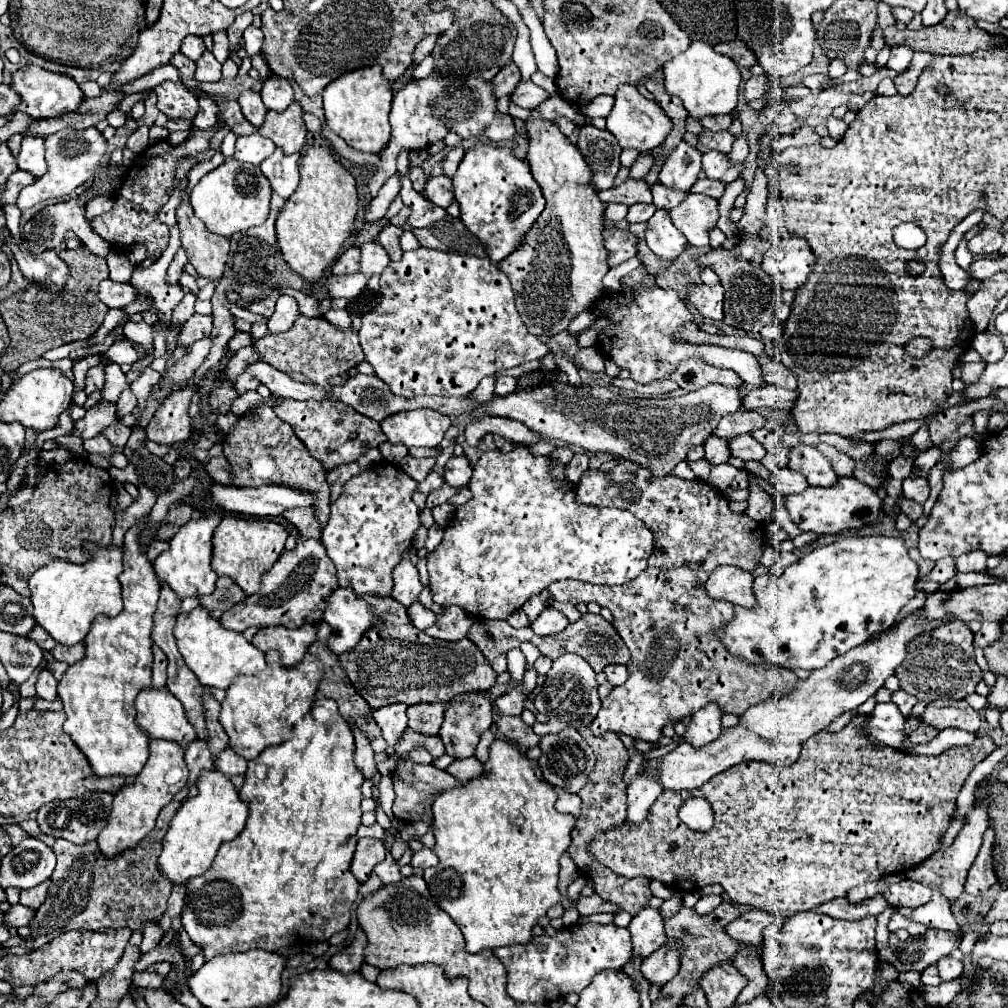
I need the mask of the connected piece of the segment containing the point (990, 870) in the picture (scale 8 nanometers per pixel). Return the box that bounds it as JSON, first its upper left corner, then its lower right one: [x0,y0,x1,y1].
[966,828,998,894]

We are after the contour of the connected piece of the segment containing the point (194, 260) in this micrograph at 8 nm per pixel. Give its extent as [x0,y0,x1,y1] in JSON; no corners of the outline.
[176,190,230,282]

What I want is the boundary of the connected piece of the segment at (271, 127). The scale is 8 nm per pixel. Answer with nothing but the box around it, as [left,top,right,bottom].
[260,102,308,154]

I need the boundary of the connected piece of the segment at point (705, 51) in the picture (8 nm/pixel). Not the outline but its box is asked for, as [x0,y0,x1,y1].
[664,40,742,118]

